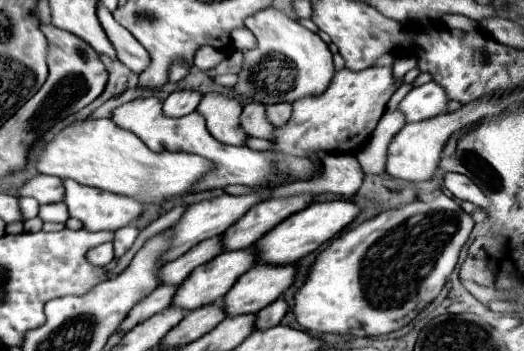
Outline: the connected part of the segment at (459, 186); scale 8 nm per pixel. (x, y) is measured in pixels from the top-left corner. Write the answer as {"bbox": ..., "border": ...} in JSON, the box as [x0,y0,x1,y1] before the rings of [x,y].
{"bbox":[444,174,488,210],"border":[[[446,174],[444,176],[444,186],[452,192],[452,196],[456,200],[468,200],[484,210],[488,210],[488,198],[484,198],[482,190],[478,190],[474,186],[474,182],[468,178],[468,176],[462,176],[462,174]]]}

